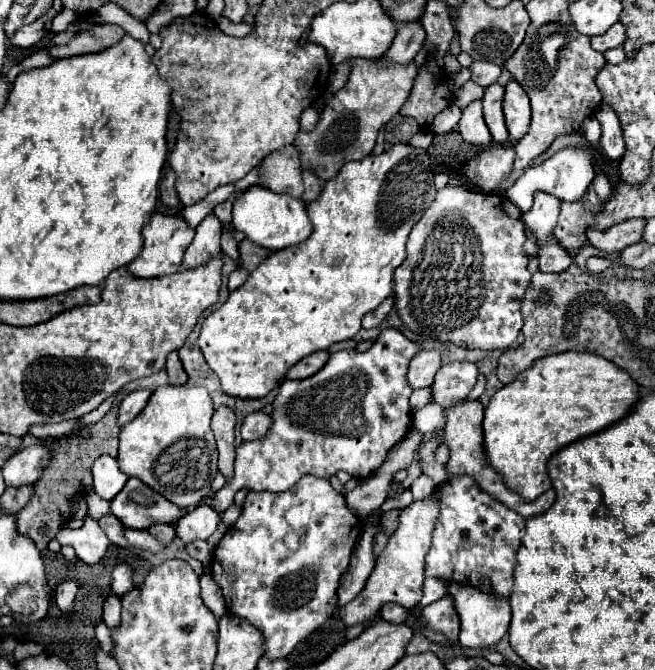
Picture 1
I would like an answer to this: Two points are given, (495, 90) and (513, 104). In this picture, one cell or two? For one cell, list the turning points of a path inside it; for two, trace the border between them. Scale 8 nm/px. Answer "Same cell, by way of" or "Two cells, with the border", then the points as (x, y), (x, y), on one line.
Two cells, with the border (505, 86), (503, 112), (506, 127), (508, 128), (509, 133), (509, 143)

